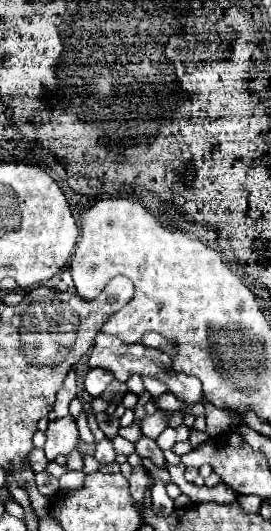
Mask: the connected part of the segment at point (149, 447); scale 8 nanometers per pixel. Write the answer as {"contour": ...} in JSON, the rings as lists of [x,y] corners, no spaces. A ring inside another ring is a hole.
{"contour":[[[142,437],[138,443],[136,443],[136,453],[144,459],[148,457],[156,467],[166,467],[166,459],[164,459],[164,453],[162,449],[156,445],[154,439],[148,439],[148,437]]]}

